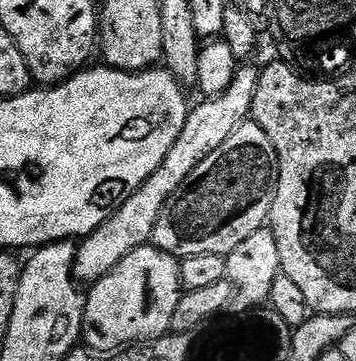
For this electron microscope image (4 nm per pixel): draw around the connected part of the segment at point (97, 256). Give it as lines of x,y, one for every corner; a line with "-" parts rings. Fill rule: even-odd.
250,63
243,64
236,71
228,91
224,91
219,97
199,100
199,105
187,112
184,127
180,135
176,135
176,143
172,143
172,151
168,151
164,163
156,167
153,175
127,197
107,221
100,223
100,227
96,227
87,237
77,242
74,250
74,275
79,282
93,283
104,279
104,275
108,275
108,271
112,271
112,267
116,267
116,263
120,263
120,259
127,257
133,249
151,244
156,219
160,219
160,211
164,203
168,203
176,187
180,187
180,183
184,183
184,179
192,175
195,167
204,163
204,159
208,159
208,155
216,151
216,147
220,147
220,143
224,143
224,139
228,139
228,135
232,135
232,131
236,131
236,127
240,127
250,117
259,74
259,70
252,66

